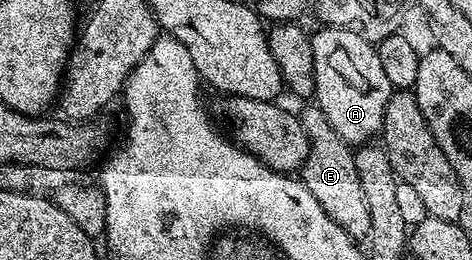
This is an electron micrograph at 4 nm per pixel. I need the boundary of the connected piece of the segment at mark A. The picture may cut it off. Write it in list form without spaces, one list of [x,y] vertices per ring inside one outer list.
[[[322,25],[317,29],[321,30],[311,34],[315,56],[315,105],[344,142],[372,143],[383,128],[383,112],[394,91],[391,80],[383,73],[383,64],[379,64],[377,47],[344,26]]]

